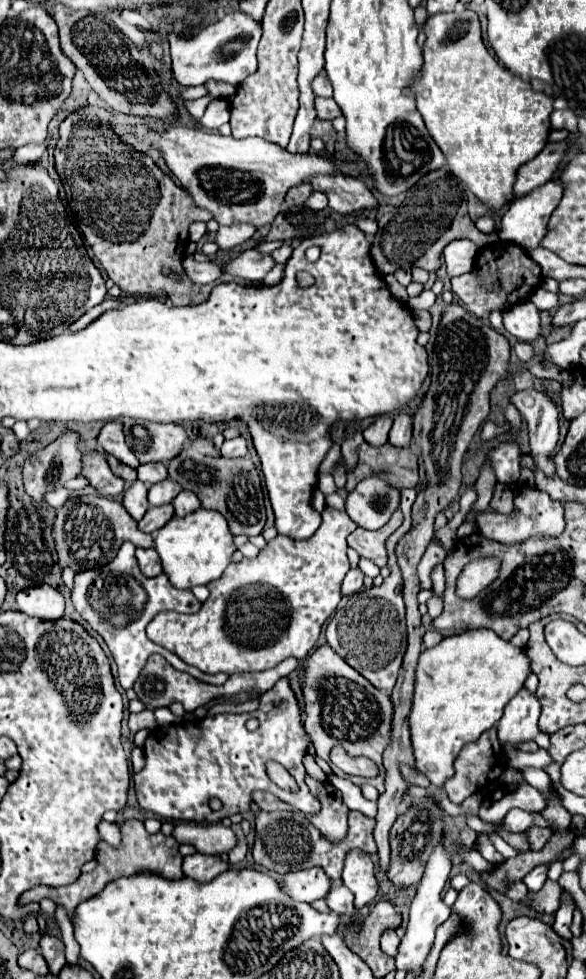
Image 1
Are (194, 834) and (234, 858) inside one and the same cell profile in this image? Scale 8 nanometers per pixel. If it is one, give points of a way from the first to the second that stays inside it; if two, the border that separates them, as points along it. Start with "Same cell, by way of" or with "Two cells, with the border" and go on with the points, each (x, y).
Two cells, with the border (228, 854), (230, 853), (230, 851), (233, 851), (238, 844), (238, 837), (236, 837), (236, 832), (231, 827)

